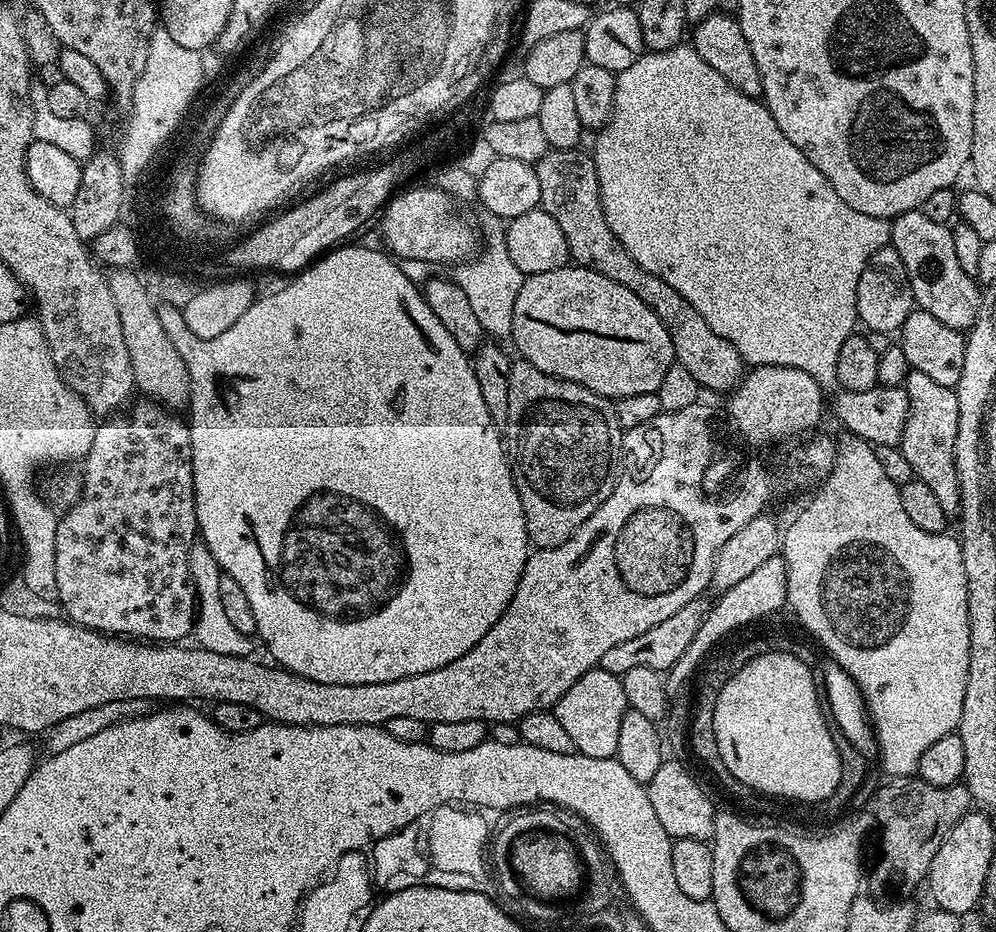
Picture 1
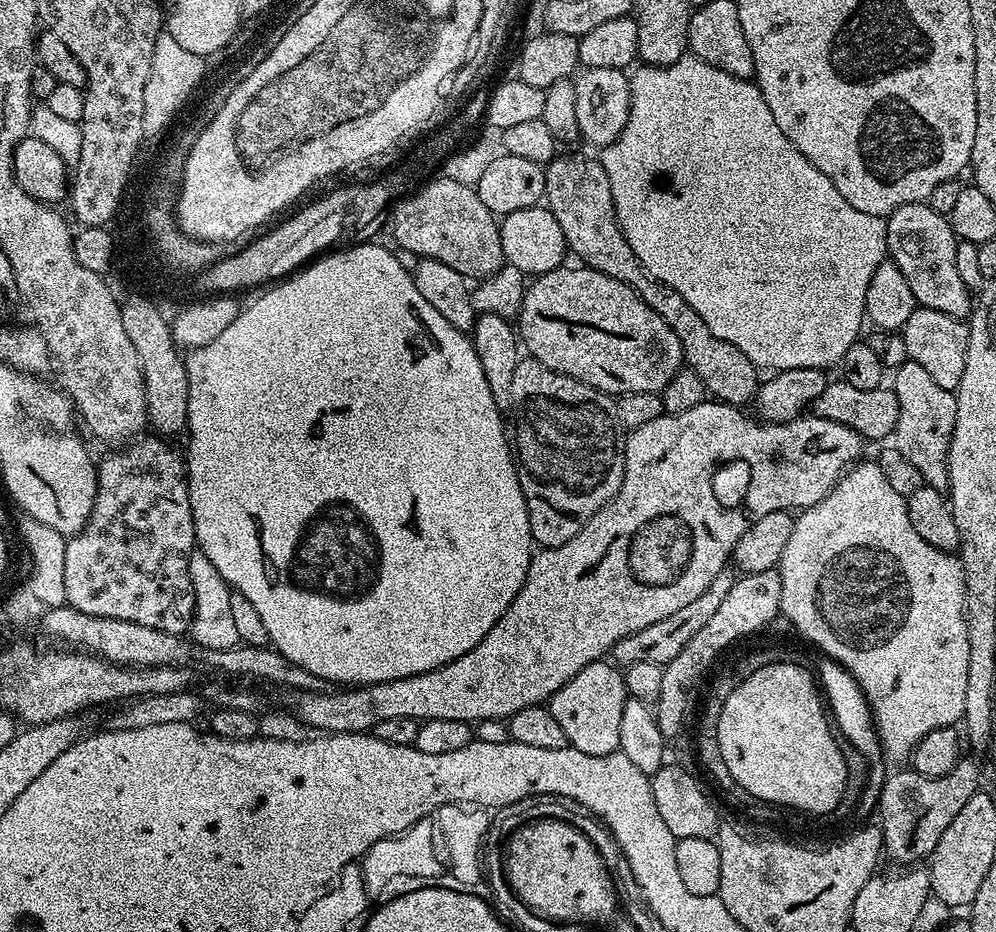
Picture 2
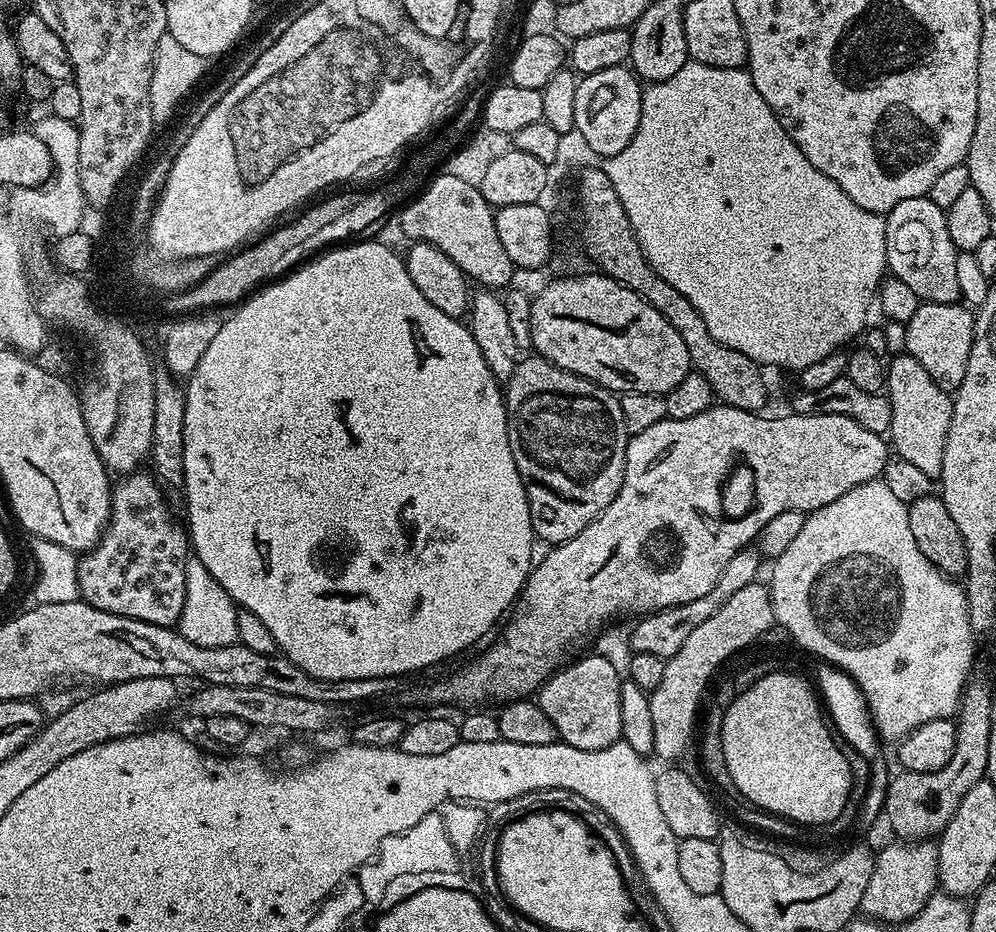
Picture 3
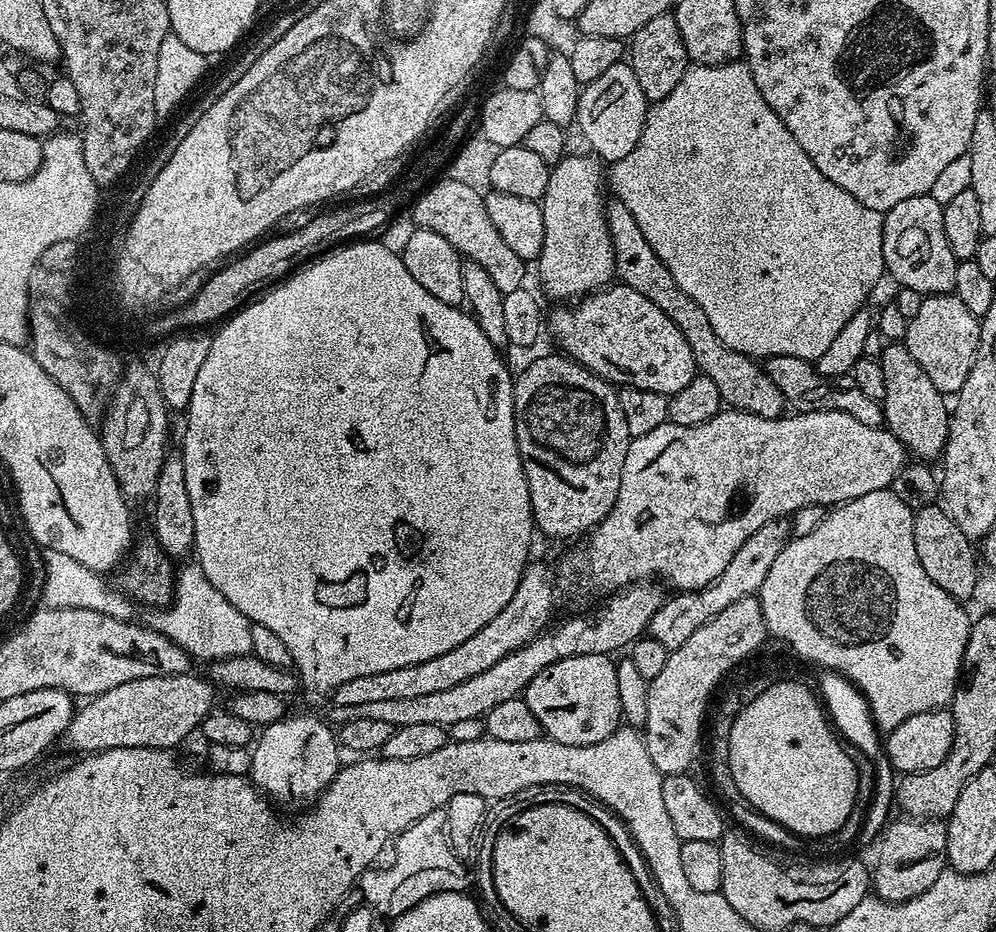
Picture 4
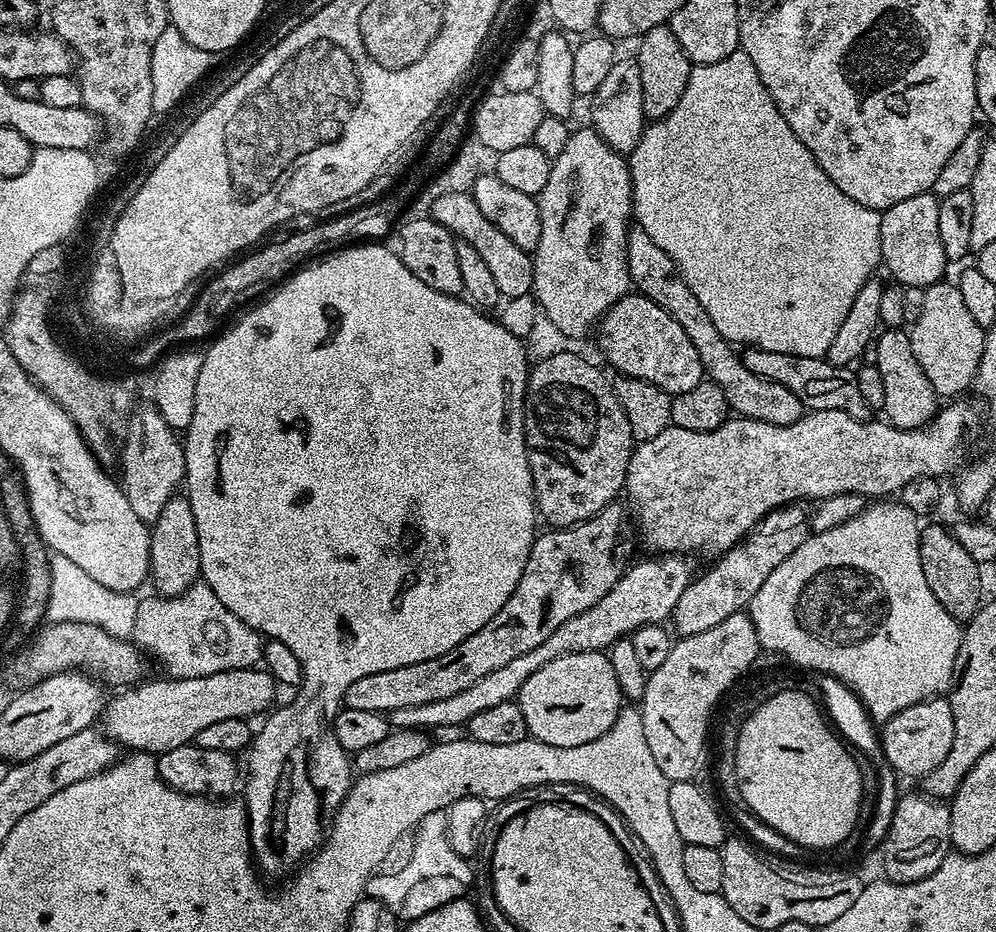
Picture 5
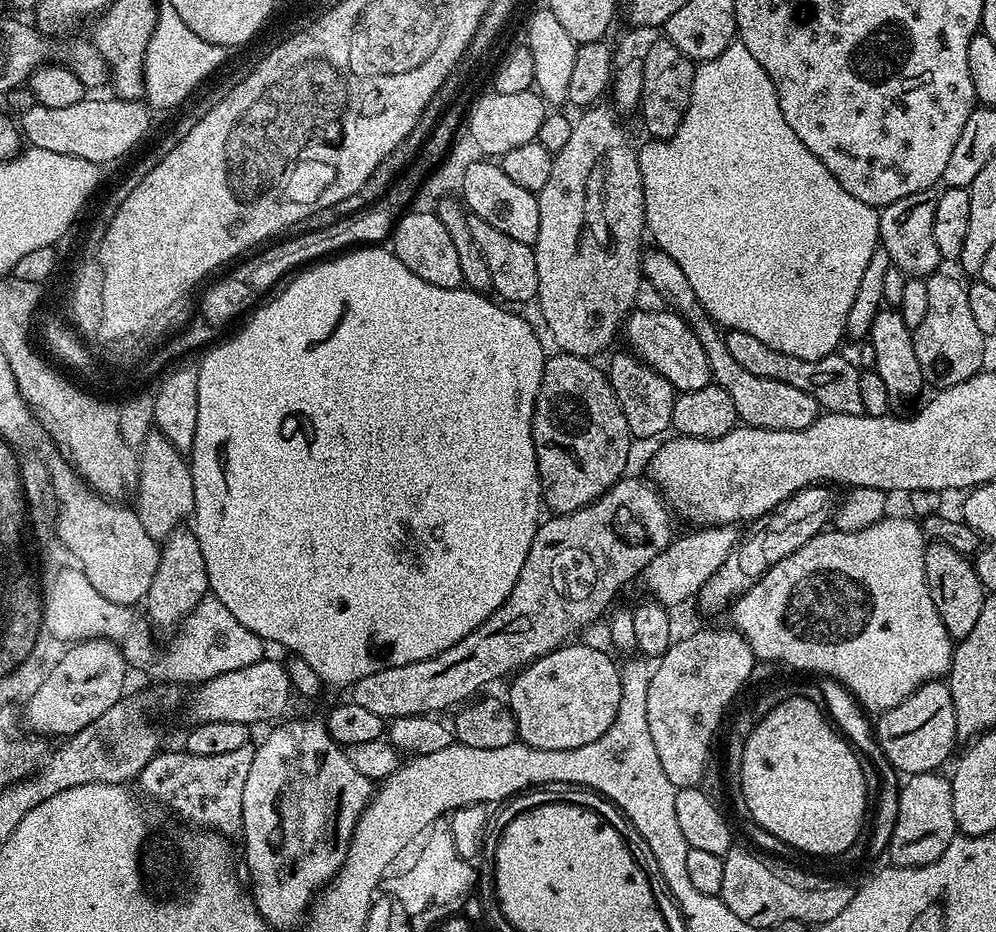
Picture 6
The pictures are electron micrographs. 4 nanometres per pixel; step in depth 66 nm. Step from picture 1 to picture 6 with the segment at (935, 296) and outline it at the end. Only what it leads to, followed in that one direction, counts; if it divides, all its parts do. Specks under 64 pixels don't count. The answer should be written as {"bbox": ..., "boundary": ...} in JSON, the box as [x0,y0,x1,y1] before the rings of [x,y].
{"bbox":[880,190,941,278],"boundary":[[[929,190],[918,194],[906,194],[906,198],[898,198],[898,202],[887,204],[880,212],[880,244],[890,254],[893,265],[901,268],[905,277],[927,278],[941,267],[938,246],[934,243],[934,206],[937,193]]]}

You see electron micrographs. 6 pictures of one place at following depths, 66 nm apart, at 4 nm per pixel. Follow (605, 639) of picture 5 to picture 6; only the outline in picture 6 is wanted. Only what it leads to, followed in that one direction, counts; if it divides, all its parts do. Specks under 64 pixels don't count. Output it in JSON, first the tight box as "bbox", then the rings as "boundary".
{"bbox":[640,524,740,608],"boundary":[[[731,524],[707,525],[692,530],[690,534],[675,537],[666,550],[662,550],[644,567],[640,575],[648,594],[668,608],[674,608],[690,596],[695,597],[701,586],[713,576],[714,570],[722,566],[722,562],[736,547],[740,538],[738,532],[739,529]]]}

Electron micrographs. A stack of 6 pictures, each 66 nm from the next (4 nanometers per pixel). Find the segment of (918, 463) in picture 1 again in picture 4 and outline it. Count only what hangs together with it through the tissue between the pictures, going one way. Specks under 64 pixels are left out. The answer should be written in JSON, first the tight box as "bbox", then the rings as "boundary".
{"bbox":[878,342,950,461],"boundary":[[[903,342],[885,343],[882,354],[878,357],[882,370],[886,374],[886,394],[882,401],[884,424],[889,432],[898,438],[898,442],[909,453],[912,452],[917,461],[939,461],[944,455],[944,447],[948,441],[948,421],[950,408],[944,400],[945,393],[930,382],[930,377],[914,362],[910,350],[906,350]]]}

